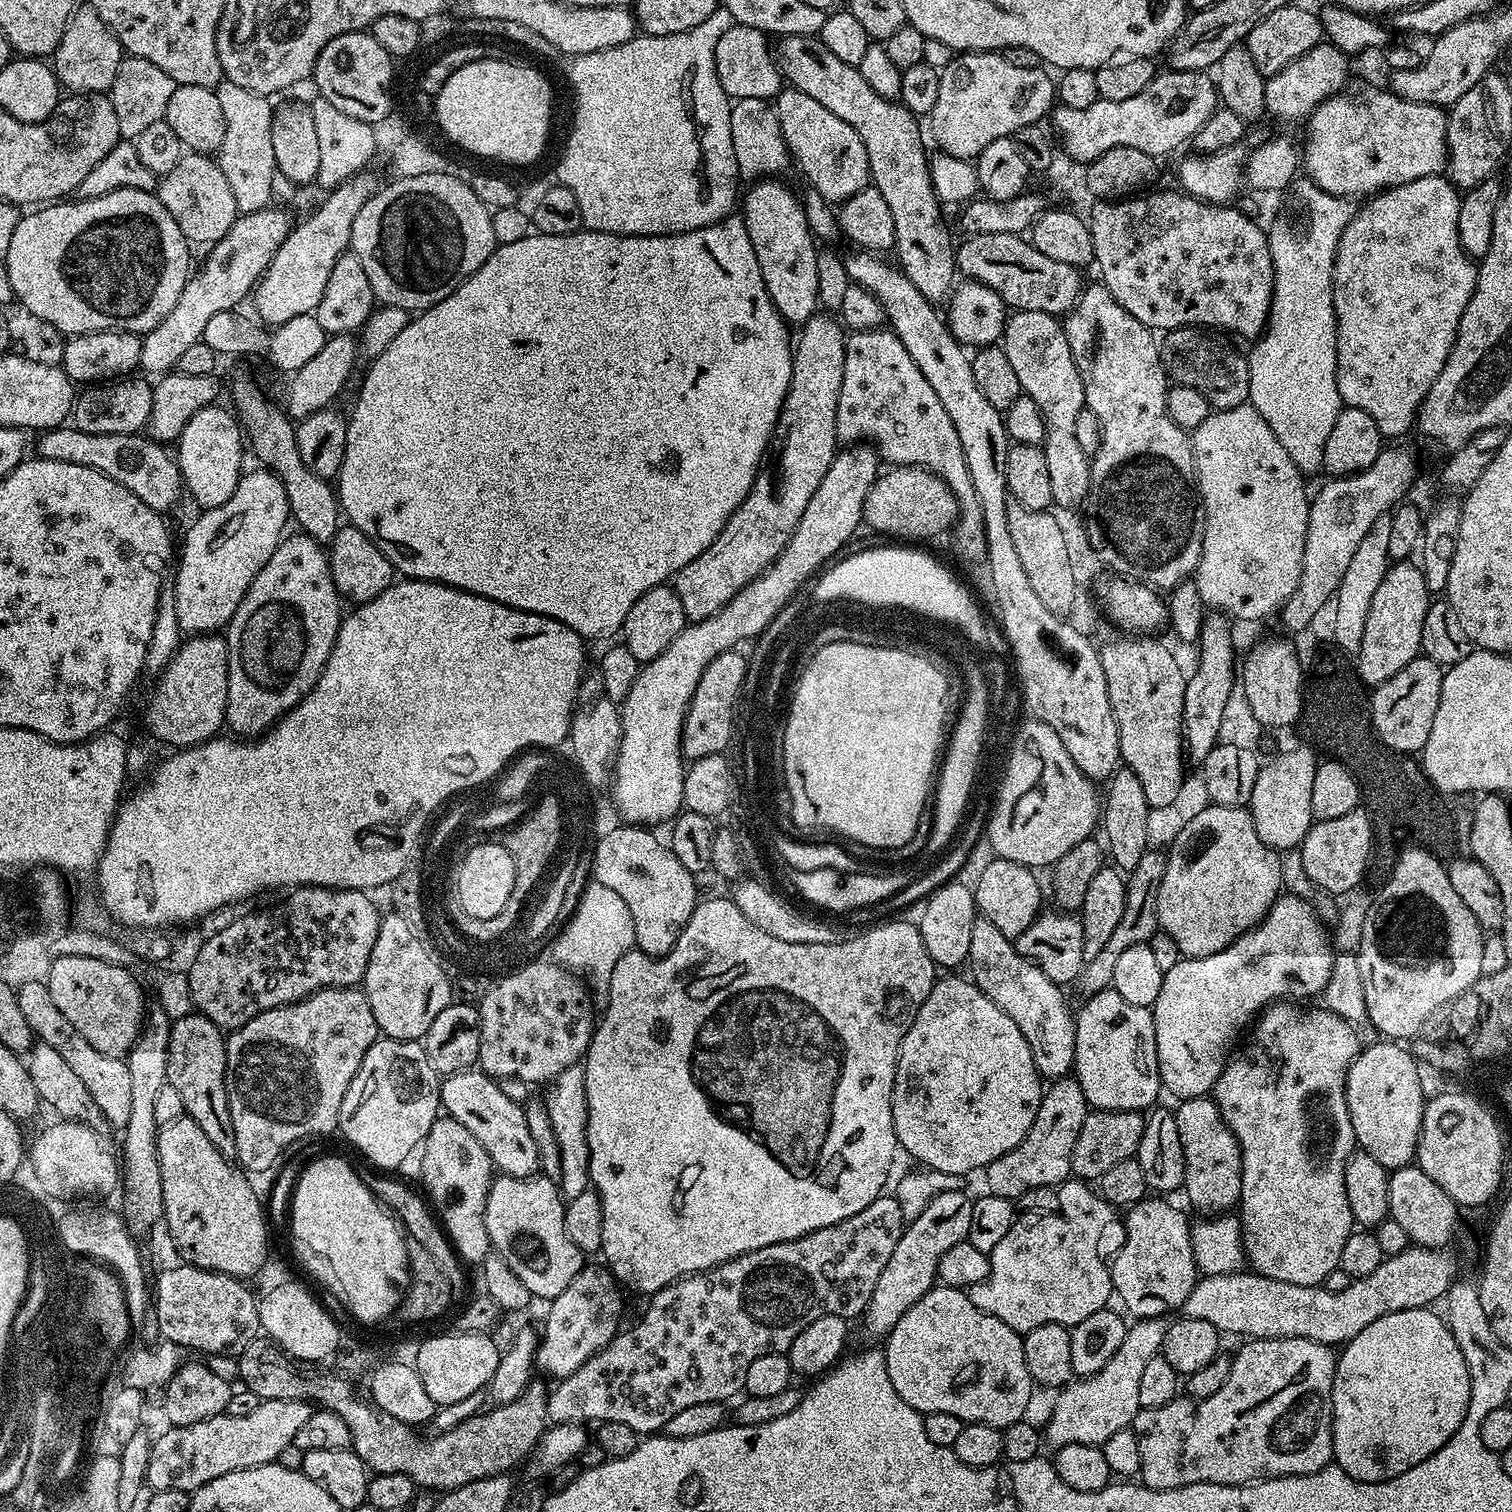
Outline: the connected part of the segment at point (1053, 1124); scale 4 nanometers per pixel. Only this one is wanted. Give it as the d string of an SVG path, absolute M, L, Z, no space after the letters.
M1074 1078L1053 1080L1040 1097L1038 1114L1022 1142L1014 1146L1002 1158L990 1162L983 1169L982 1177L988 1183L987 1191L998 1198L1019 1201L1019 1196L1029 1194L1058 1184L1072 1176L1072 1151L1078 1142L1078 1130L1086 1122L1090 1105L1082 1086Z

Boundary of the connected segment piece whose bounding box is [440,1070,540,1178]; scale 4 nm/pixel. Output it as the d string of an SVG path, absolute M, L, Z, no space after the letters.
M479 1070L456 1072L443 1077L440 1085L440 1102L443 1111L454 1117L490 1154L493 1169L497 1173L514 1178L526 1178L537 1175L540 1164L540 1152L536 1149L536 1140L528 1129L528 1120L524 1117L522 1104L506 1097L499 1083L493 1077Z

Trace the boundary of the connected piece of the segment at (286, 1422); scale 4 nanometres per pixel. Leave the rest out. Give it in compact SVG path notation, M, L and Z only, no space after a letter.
M262 1400L258 1406L254 1406L254 1410L250 1410L250 1414L221 1414L206 1418L202 1422L174 1426L168 1434L152 1442L147 1483L156 1490L173 1488L191 1494L196 1489L206 1486L206 1482L222 1478L222 1474L263 1464L275 1464L279 1461L282 1450L294 1444L294 1434L298 1434L298 1430L305 1424L306 1418L310 1418L312 1411L313 1405L306 1400Z

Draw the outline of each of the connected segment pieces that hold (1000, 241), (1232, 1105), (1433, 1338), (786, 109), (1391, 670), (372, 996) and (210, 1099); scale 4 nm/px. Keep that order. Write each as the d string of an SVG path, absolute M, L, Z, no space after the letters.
M978 234L955 249L956 267L969 281L985 284L1004 299L1007 307L1025 312L1038 310L1060 318L1072 311L1082 291L1081 269L1046 258L1023 235Z
M1277 1002L1268 1005L1263 1012L1259 1013L1258 1019L1251 1025L1252 1037L1249 1038L1248 1045L1240 1053L1237 1051L1225 1064L1210 1095L1215 1100L1222 1118L1236 1136L1240 1147L1242 1190L1238 1205L1238 1219L1244 1237L1244 1255L1251 1271L1266 1278L1277 1279L1279 1282L1314 1287L1323 1285L1326 1274L1330 1274L1335 1268L1340 1267L1342 1246L1346 1246L1346 1238L1350 1238L1350 1234L1354 1230L1350 1201L1346 1196L1346 1166L1357 1151L1358 1145L1346 1102L1346 1078L1348 1077L1348 1067L1360 1053L1362 1045L1360 1039L1356 1037L1356 1031L1342 1018L1338 1018L1338 1014L1334 1014L1323 1006L1317 1006L1317 1008L1300 1007L1304 1006L1296 1002Z
M1424 1307L1398 1310L1397 1313L1380 1317L1376 1322L1370 1323L1370 1326L1366 1326L1354 1339L1345 1343L1342 1348L1344 1353L1342 1351L1339 1353L1332 1387L1332 1454L1334 1463L1342 1470L1346 1470L1350 1478L1371 1484L1381 1484L1390 1478L1398 1478L1398 1474L1406 1474L1406 1470L1418 1466L1418 1462L1426 1462L1430 1454L1442 1450L1442 1446L1450 1442L1454 1433L1460 1431L1466 1418L1466 1406L1470 1406L1470 1372L1445 1317L1439 1311L1438 1313L1432 1311L1434 1310L1431 1307Z
M791 86L781 87L780 93L774 98L774 107L781 134L791 153L791 159L804 171L811 187L826 202L843 202L854 194L869 187L870 173L866 146L862 146L862 138L854 134L854 130L838 114L830 114L822 102L810 98L810 94L802 94Z
M1393 563L1370 602L1362 646L1354 656L1354 671L1365 686L1375 686L1386 682L1386 678L1394 678L1394 674L1398 674L1398 670L1402 670L1406 662L1421 655L1422 622L1426 618L1430 593L1421 565L1412 563Z
M395 914L381 919L378 942L370 950L370 962L362 981L362 991L368 997L370 1010L374 1010L374 1022L378 1022L381 1033L389 1040L419 1041L430 1030L430 1022L454 1000L450 976L448 980L439 962L424 949L412 930L411 923Z
M189 1014L173 1019L170 1030L170 1050L166 1058L168 1084L178 1090L184 1115L202 1129L202 1134L214 1142L223 1156L236 1155L234 1122L230 1122L230 1102L226 1094L226 1036L210 1018Z

